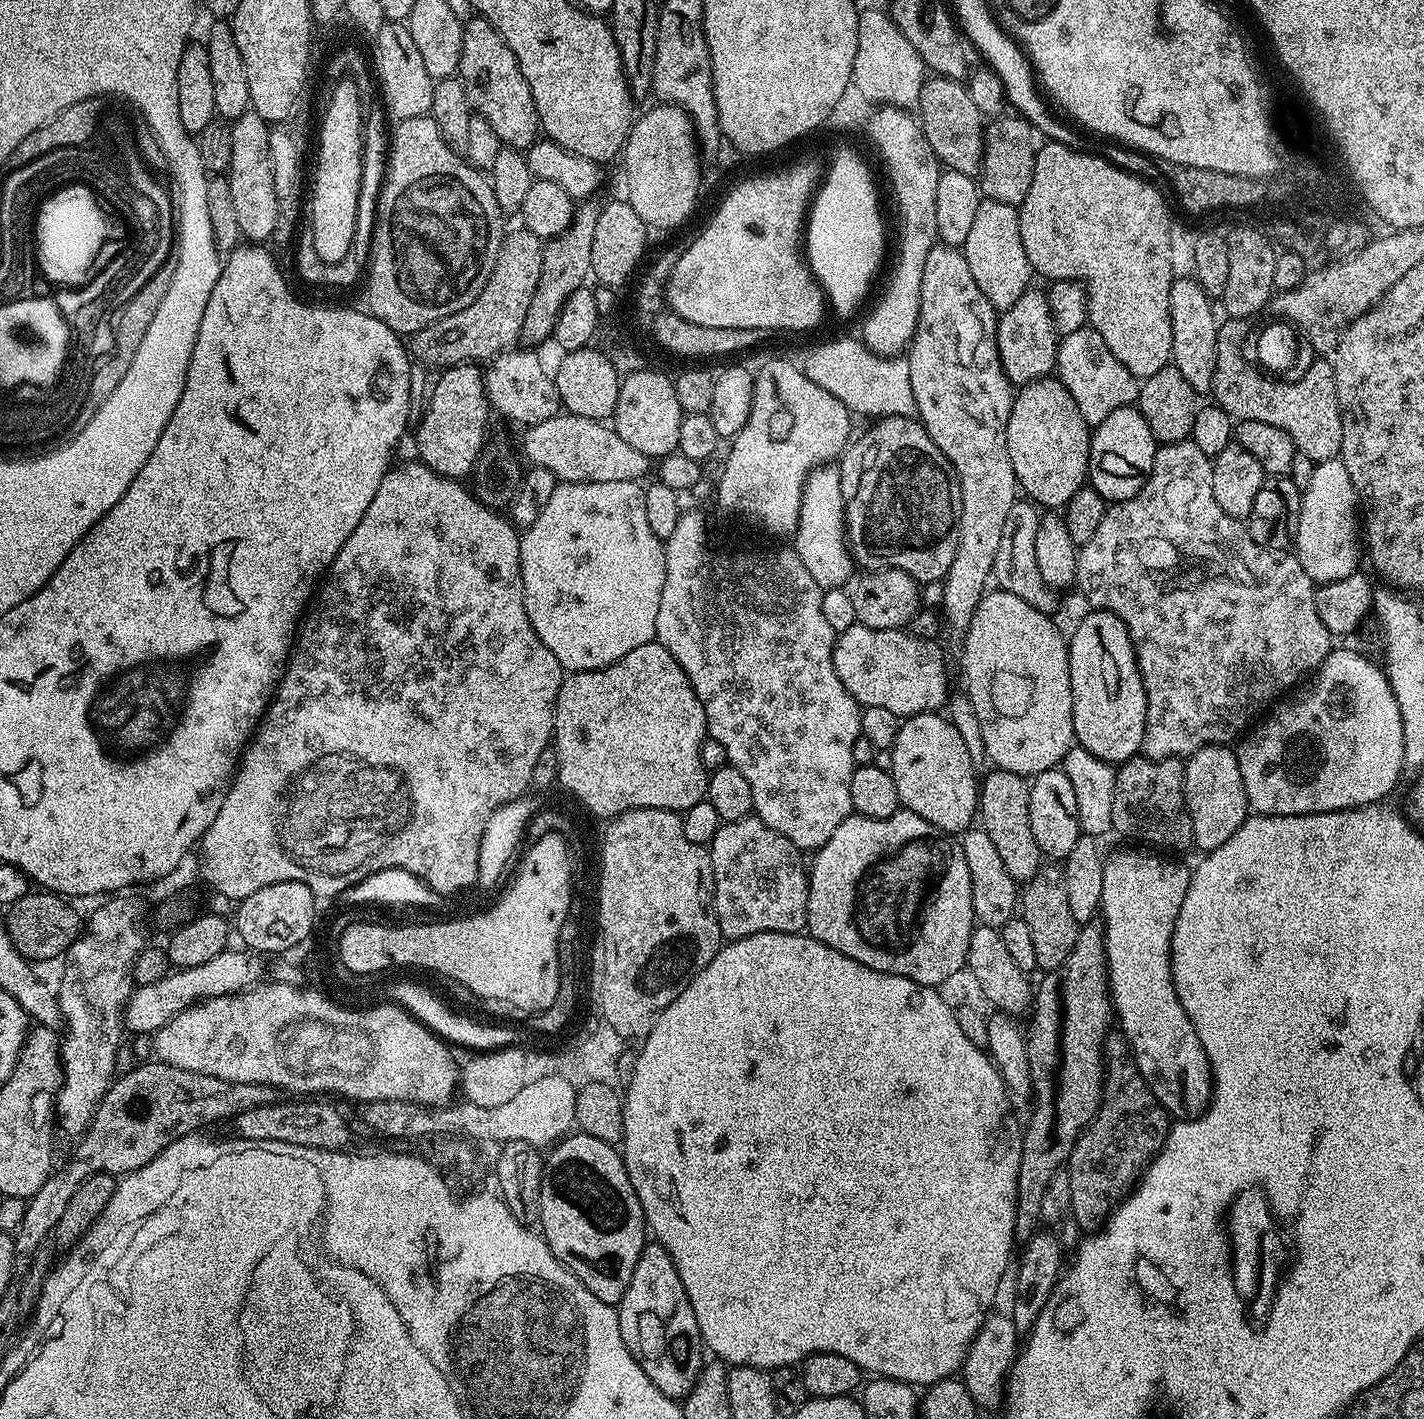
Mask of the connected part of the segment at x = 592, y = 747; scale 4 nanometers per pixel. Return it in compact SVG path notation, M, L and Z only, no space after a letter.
M655 642L646 646L638 646L638 650L630 650L630 654L626 654L621 660L610 666L589 672L573 672L565 675L564 681L561 682L556 699L554 729L554 751L560 763L559 787L562 786L570 795L577 796L596 816L615 818L621 812L629 812L632 808L661 808L667 812L683 814L695 803L703 801L708 790L710 772L709 769L704 769L704 740L706 741L707 731L708 723L702 702L698 702L684 671L674 662L666 646Z

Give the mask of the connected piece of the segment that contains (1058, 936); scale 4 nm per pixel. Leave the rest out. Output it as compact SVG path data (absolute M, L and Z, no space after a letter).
M1045 863L1022 888L1022 917L1030 928L1034 954L1037 955L1036 967L1040 970L1061 968L1066 954L1074 946L1078 931L1078 921L1070 914L1070 902L1066 902L1066 886L1063 871L1055 863Z

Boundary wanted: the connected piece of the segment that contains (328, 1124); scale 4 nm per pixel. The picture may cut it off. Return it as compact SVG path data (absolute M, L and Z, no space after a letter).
M288 1098L278 1104L254 1106L245 1112L239 1112L234 1118L235 1135L242 1140L286 1142L294 1146L325 1148L331 1152L339 1152L349 1147L348 1124L340 1117L338 1109L331 1108L328 1104L310 1104L306 1098L301 1099L304 1101L298 1104L290 1100L293 1099Z

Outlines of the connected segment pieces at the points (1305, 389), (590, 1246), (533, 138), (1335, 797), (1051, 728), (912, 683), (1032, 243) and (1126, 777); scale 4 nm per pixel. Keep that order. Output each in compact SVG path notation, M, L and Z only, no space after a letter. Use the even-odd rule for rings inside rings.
M1228 318L1216 330L1215 403L1237 421L1270 422L1278 430L1286 430L1297 452L1312 461L1335 460L1342 446L1340 399L1336 393L1336 370L1328 358L1316 358L1297 380L1269 378L1259 367L1240 360L1238 345L1245 334L1244 318Z
M583 1134L563 1137L549 1152L552 1153L544 1160L544 1177L540 1187L539 1231L557 1260L571 1270L582 1286L594 1294L594 1298L602 1298L602 1302L613 1306L619 1305L630 1286L640 1251L646 1243L644 1211L640 1199L634 1194L634 1186L630 1186L624 1157L613 1145Z
M475 19L464 24L458 79L464 85L471 111L488 125L501 145L505 149L527 150L536 143L541 131L530 86L518 66L514 50L510 50L498 30L489 20Z
M1339 648L1329 652L1320 667L1295 691L1273 703L1272 713L1235 745L1242 786L1253 813L1309 816L1315 812L1343 812L1349 808L1376 806L1383 801L1380 800L1383 796L1391 794L1392 787L1400 780L1400 772L1405 771L1402 714L1385 669L1360 652Z
M999 590L989 591L983 595L976 612L969 622L969 628L964 632L964 684L966 693L973 704L974 714L977 715L978 725L981 726L984 754L989 761L993 760L995 767L1001 772L1017 772L1025 778L1031 778L1038 772L1045 772L1047 768L1057 767L1066 755L1074 747L1074 726L1072 725L1072 687L1070 686L1070 666L1068 665L1068 640L1056 629L1051 615L1034 610L1030 602L1022 602L1018 594L1002 592Z
M855 623L836 638L836 649L832 651L834 670L846 686L856 703L869 708L883 706L890 714L901 718L916 716L920 712L940 712L950 697L948 690L948 664L944 652L936 640L920 640L911 631L899 628L868 628L865 624Z
M1044 142L1040 145L1040 153L1036 155L1034 162L1034 178L1030 182L1030 194L1026 194L1024 201L1018 205L1020 213L1020 237L1022 238L1022 246L1026 250L1026 258L1030 262L1033 273L1037 277L1045 276L1048 282L1079 282L1082 285L1086 297L1086 320L1098 334L1102 336L1102 342L1106 342L1106 346L1110 350L1110 354L1114 354L1114 358L1118 358L1118 362L1122 362L1122 366L1126 366L1126 370L1130 370L1130 374L1137 378L1147 378L1150 374L1158 374L1158 370L1162 370L1172 359L1172 323L1170 322L1170 290L1172 289L1172 281L1174 273L1172 273L1172 236L1168 233L1168 208L1164 205L1164 196L1152 184L1147 184L1140 176L1135 176L1132 172L1123 172L1116 164L1111 164L1108 160L1103 160L1100 156L1091 156L1091 151L1076 151L1067 148L1064 145L1053 142Z
M1137 754L1131 760L1126 760L1119 765L1116 768L1116 781L1114 782L1111 831L1125 836L1128 839L1125 841L1147 846L1152 850L1163 850L1168 854L1180 854L1176 852L1191 849L1193 842L1190 814L1184 804L1184 765L1185 761L1180 758L1149 758L1144 754Z

